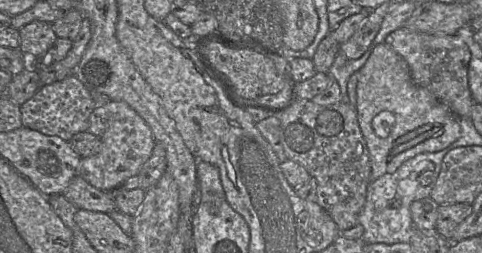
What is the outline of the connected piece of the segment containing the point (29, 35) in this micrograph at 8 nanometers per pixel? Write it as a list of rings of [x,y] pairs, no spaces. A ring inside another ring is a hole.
[[[33,21],[19,29],[19,50],[28,59],[34,59],[44,54],[56,38],[51,24]]]

